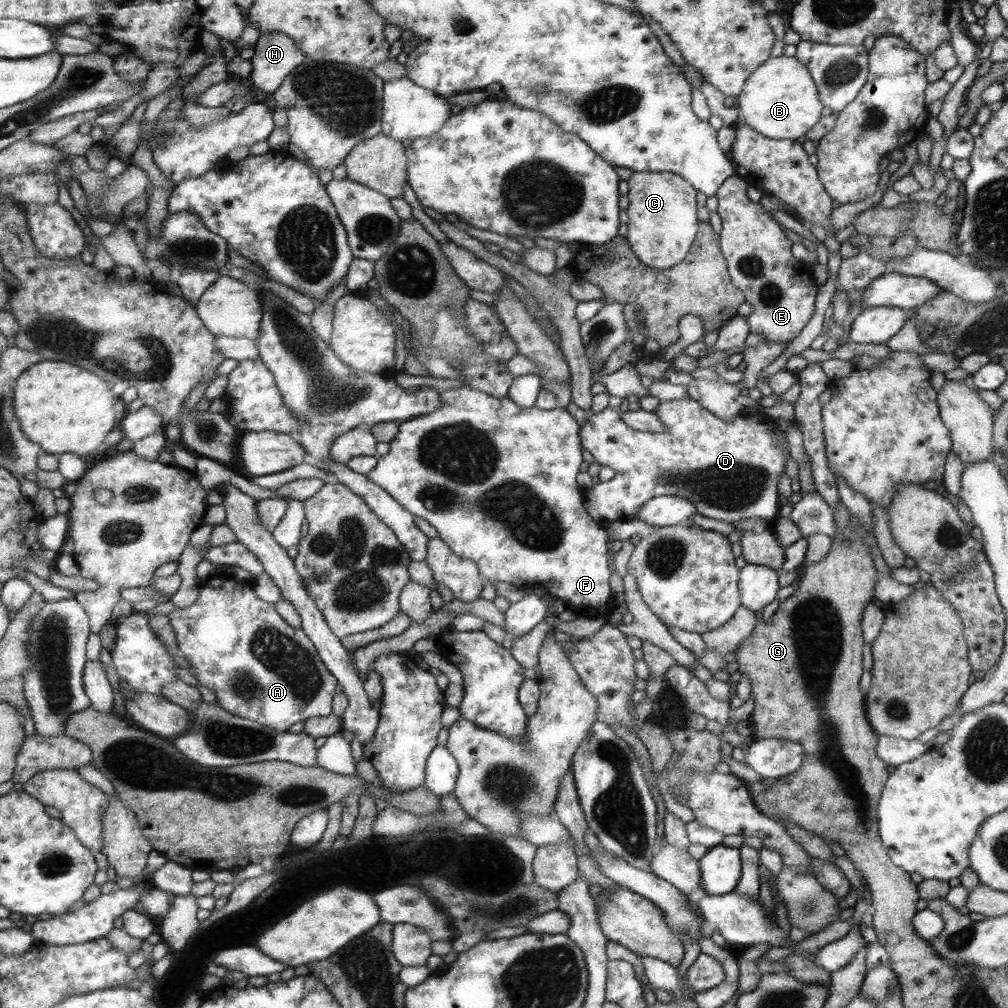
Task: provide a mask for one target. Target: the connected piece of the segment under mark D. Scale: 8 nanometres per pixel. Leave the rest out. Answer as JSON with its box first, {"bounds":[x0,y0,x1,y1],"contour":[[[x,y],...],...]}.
{"bounds":[580,395,785,524],"contour":[[[684,395],[681,399],[675,399],[671,401],[665,401],[658,404],[653,414],[659,418],[662,422],[662,430],[660,432],[647,432],[638,431],[628,427],[621,418],[619,418],[619,408],[614,409],[607,406],[603,408],[601,412],[597,414],[587,414],[584,423],[580,429],[580,438],[582,438],[583,448],[593,456],[593,460],[598,462],[600,466],[608,466],[613,472],[613,478],[606,480],[605,482],[595,481],[592,487],[587,491],[586,504],[584,507],[590,514],[592,519],[599,519],[600,521],[609,522],[613,521],[629,521],[636,518],[639,509],[642,508],[644,502],[650,500],[650,498],[663,496],[663,495],[675,495],[681,498],[689,499],[693,505],[696,506],[697,514],[705,516],[705,518],[715,518],[715,520],[723,520],[724,522],[736,522],[744,518],[763,518],[768,524],[772,524],[773,520],[777,518],[778,506],[778,476],[783,473],[783,461],[785,455],[782,455],[779,449],[775,449],[773,445],[773,432],[777,431],[773,425],[773,420],[767,419],[765,415],[759,414],[745,414],[743,412],[737,413],[735,419],[723,422],[718,416],[711,414],[706,408],[703,408],[700,403],[695,400],[691,400],[687,395]]]}

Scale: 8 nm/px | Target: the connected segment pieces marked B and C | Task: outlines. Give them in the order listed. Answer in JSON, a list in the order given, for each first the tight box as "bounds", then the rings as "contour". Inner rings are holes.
[{"bounds":[736,57,822,140],"contour":[[[769,57],[745,80],[736,98],[739,115],[752,130],[771,140],[793,140],[817,124],[822,104],[809,71],[795,57]]]},{"bounds":[625,172,698,271],"contour":[[[633,172],[627,182],[629,206],[625,211],[628,218],[625,238],[634,254],[651,269],[663,271],[676,266],[684,260],[698,229],[696,191],[681,176],[671,172]]]}]

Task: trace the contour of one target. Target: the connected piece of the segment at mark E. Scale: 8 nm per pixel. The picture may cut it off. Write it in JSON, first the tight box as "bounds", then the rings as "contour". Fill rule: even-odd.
{"bounds":[715,175,815,342],"contour":[[[732,175],[723,181],[715,192],[717,197],[717,214],[721,220],[721,230],[718,233],[721,242],[721,251],[725,256],[726,269],[735,286],[743,290],[747,304],[752,306],[752,311],[746,317],[749,333],[761,335],[767,342],[787,342],[799,334],[813,312],[815,300],[815,282],[811,278],[811,270],[801,261],[795,260],[791,254],[791,240],[785,238],[781,228],[763,212],[759,203],[753,204],[747,198],[746,192],[749,184],[739,176]]]}

